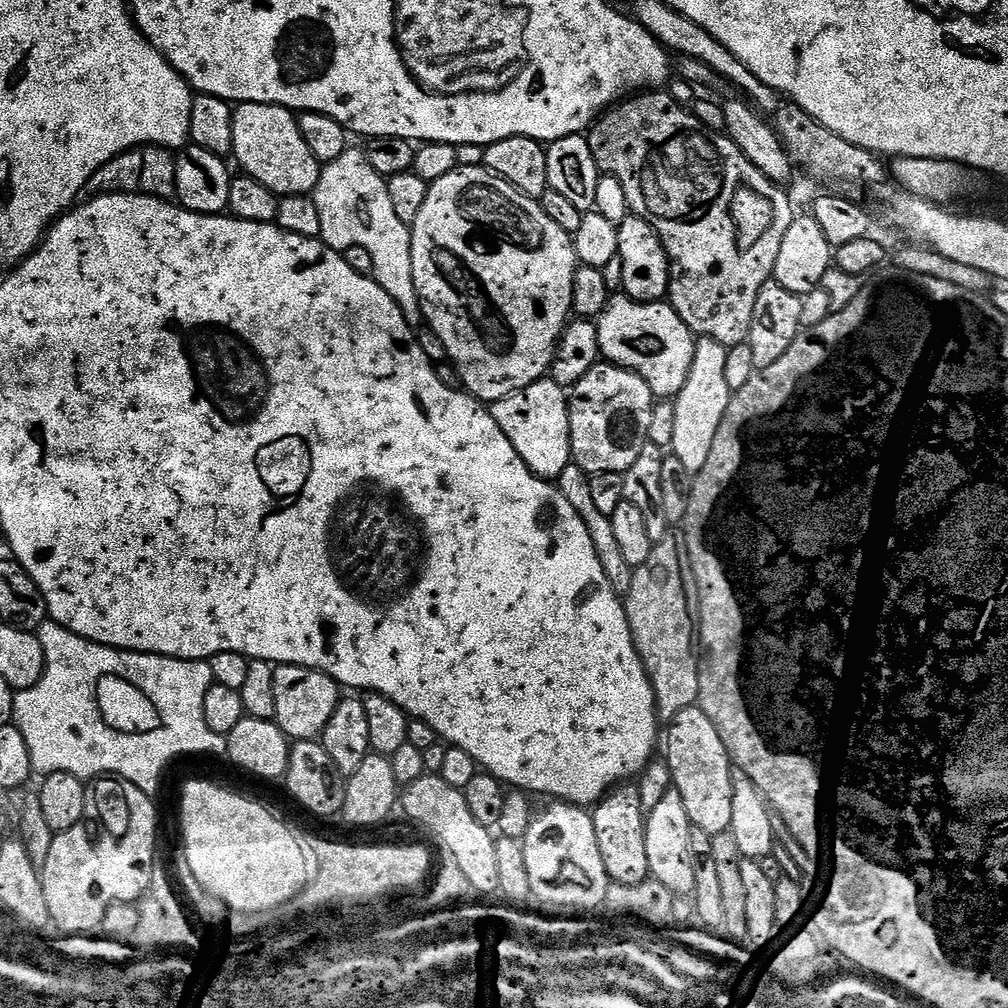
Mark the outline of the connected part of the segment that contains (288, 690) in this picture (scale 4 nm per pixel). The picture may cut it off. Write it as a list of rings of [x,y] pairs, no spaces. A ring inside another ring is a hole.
[[[277,664],[272,669],[274,723],[281,728],[289,741],[316,740],[324,733],[330,714],[342,699],[341,685],[324,672],[306,666]]]

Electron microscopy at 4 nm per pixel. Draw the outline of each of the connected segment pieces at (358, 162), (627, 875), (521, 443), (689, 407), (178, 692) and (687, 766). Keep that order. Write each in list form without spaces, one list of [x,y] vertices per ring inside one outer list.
[[[349,146],[334,162],[321,167],[318,186],[311,198],[318,208],[319,239],[341,254],[350,246],[362,246],[362,250],[368,251],[376,283],[394,298],[409,324],[419,325],[422,317],[420,299],[414,290],[412,230],[394,214],[387,179],[370,170],[359,147]]]
[[[625,782],[616,785],[612,791],[600,799],[600,803],[591,809],[594,822],[594,834],[598,834],[598,850],[602,850],[602,862],[611,883],[636,885],[647,881],[650,876],[649,855],[646,854],[646,803],[635,788],[635,783]]]
[[[551,378],[536,380],[501,400],[491,401],[490,411],[498,430],[510,438],[510,446],[538,477],[558,478],[568,464],[573,463],[570,442],[569,393]]]
[[[699,337],[696,342],[694,360],[686,384],[673,399],[672,430],[670,432],[671,455],[680,460],[685,471],[692,476],[705,466],[710,454],[710,446],[717,434],[718,426],[729,408],[732,389],[726,382],[726,352],[724,345],[714,339]]]
[[[55,622],[41,624],[38,635],[44,655],[44,677],[34,686],[15,693],[12,711],[14,727],[26,740],[33,773],[65,772],[81,778],[102,778],[109,774],[129,780],[147,796],[155,797],[160,788],[160,775],[171,760],[179,756],[200,756],[203,752],[221,757],[227,753],[227,739],[214,734],[202,714],[206,690],[214,682],[209,661],[122,652],[119,648],[90,642]]]
[[[698,706],[684,708],[672,720],[668,728],[668,772],[672,775],[671,787],[682,794],[682,803],[686,805],[686,814],[690,814],[692,826],[704,830],[710,837],[719,832],[729,831],[733,817],[733,791],[731,790],[732,759],[728,757],[726,746],[722,746],[722,738],[718,730],[714,730],[714,722],[706,718],[706,714]]]

